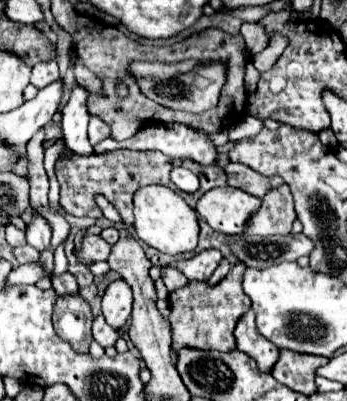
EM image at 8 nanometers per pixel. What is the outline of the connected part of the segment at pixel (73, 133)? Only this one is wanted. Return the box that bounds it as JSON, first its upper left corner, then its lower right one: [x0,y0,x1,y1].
[61,86,93,156]

